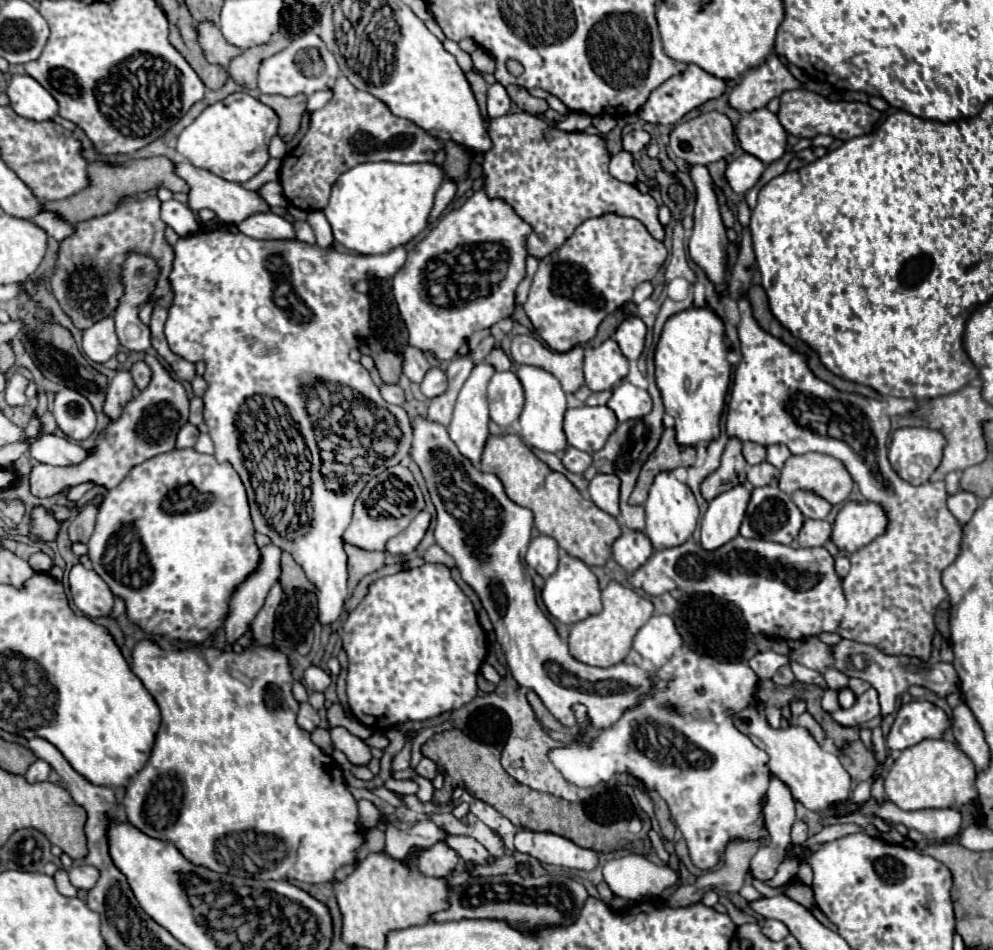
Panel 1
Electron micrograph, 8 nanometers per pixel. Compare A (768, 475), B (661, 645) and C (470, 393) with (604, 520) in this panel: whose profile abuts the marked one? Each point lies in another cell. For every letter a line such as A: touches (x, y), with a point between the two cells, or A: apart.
A: apart
B: apart
C: touches (483, 448)

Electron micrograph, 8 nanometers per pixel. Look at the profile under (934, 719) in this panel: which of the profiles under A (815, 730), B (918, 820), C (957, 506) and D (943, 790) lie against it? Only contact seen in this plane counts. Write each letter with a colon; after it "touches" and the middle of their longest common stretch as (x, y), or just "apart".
A: apart
B: apart
C: apart
D: touches (919, 742)

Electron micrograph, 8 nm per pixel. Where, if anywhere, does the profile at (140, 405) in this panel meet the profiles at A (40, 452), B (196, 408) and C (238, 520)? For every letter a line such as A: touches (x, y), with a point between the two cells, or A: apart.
A: touches (66, 466)
B: touches (188, 410)
C: touches (139, 464)

